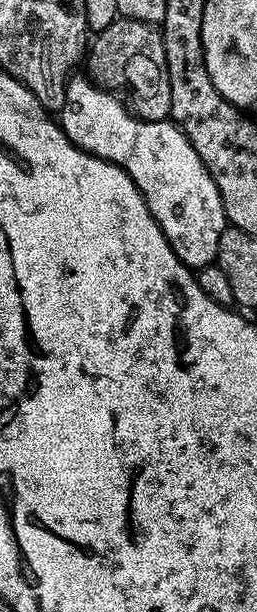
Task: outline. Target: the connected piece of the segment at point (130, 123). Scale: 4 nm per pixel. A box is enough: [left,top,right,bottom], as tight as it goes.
[58,73,229,269]

